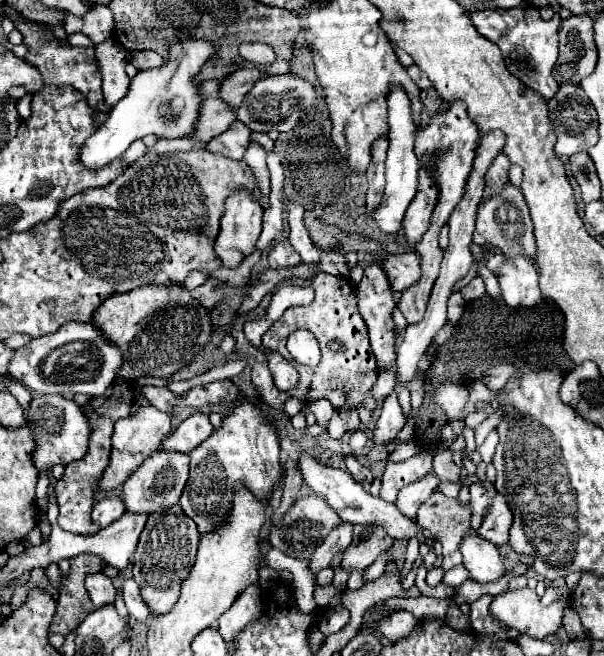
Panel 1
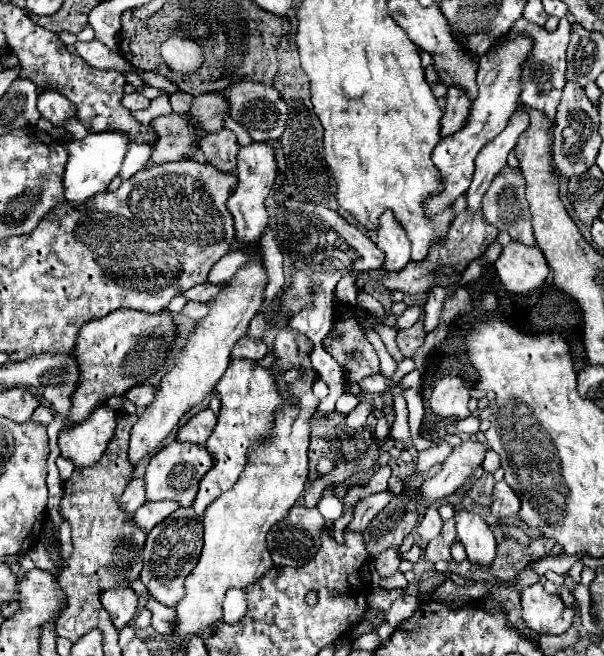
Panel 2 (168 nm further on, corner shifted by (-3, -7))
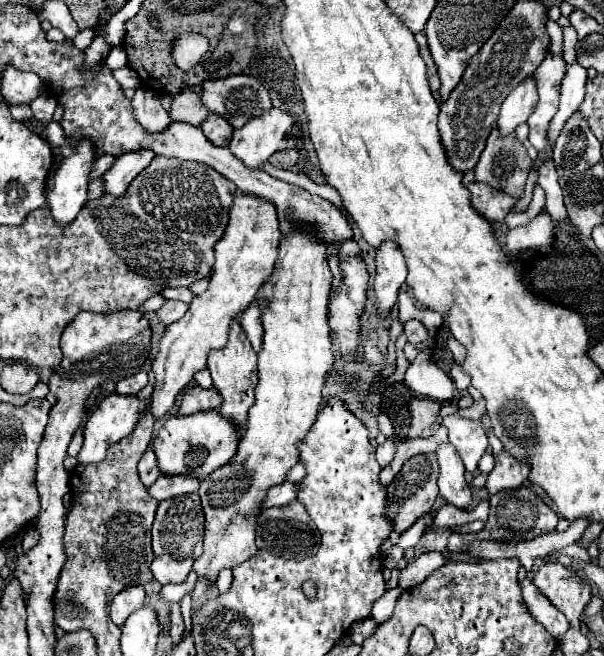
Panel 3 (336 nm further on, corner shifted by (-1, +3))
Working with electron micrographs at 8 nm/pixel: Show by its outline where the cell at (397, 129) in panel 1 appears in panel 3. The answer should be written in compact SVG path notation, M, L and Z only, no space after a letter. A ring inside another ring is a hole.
M386 241L376 253L376 277L374 277L374 295L376 295L376 313L380 319L386 319L392 307L398 301L398 291L406 281L408 267L396 247L396 243Z

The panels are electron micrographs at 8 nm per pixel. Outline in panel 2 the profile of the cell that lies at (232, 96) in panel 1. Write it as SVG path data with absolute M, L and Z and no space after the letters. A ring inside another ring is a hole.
M206 93L194 97L194 103L188 113L206 133L214 133L224 127L224 117L230 113L228 107L230 103L226 103L226 95Z

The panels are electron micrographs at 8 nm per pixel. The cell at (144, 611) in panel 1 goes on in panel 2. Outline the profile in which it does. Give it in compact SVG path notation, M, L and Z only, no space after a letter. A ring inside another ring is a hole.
M148 597L148 599L146 599L144 607L152 613L152 627L154 627L158 633L162 633L164 637L166 637L166 635L170 635L172 625L174 625L176 611L174 611L174 609L170 609L170 607L164 607L162 603L158 603L158 601L156 601L156 599L152 599L152 597Z

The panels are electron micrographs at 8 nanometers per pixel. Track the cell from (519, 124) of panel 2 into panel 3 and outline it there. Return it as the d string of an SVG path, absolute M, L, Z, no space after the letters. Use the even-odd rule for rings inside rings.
M526 77L520 81L520 85L506 97L506 101L500 107L500 117L498 117L498 127L502 135L512 133L520 123L528 121L528 117L534 113L538 101L536 93L536 79Z

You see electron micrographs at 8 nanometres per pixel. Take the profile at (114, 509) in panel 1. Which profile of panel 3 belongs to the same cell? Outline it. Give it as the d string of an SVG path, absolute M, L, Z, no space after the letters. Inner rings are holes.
M148 447L146 453L142 455L142 459L138 463L138 475L146 487L150 487L152 481L156 481L156 477L160 477L160 467L156 465L156 453L152 453L152 447Z

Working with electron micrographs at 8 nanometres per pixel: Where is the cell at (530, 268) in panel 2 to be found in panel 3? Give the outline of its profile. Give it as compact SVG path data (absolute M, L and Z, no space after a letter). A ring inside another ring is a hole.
M544 209L534 219L530 219L526 225L510 229L506 235L506 247L508 247L508 251L520 251L520 249L528 249L528 247L548 245L550 237L552 237L552 229L554 229L552 217Z

